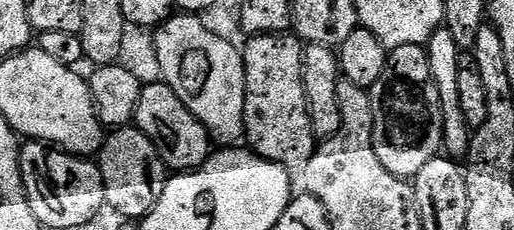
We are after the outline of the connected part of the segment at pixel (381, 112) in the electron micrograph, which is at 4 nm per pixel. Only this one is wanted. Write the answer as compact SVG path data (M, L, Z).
M425 46L393 47L387 53L386 67L372 87L370 99L374 113L374 147L380 164L398 178L414 179L428 160L439 157L444 136L440 88L436 88L436 80L432 80Z

